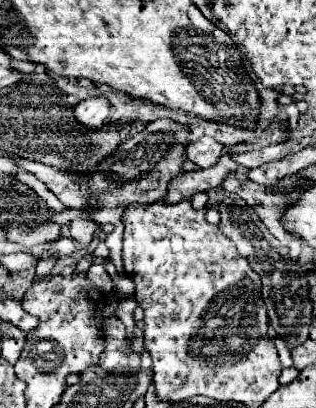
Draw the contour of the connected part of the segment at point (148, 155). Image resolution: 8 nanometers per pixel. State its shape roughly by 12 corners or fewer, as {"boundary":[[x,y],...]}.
{"boundary":[[150,122],[90,174],[20,160],[96,222],[156,202],[186,158],[190,126]]}

